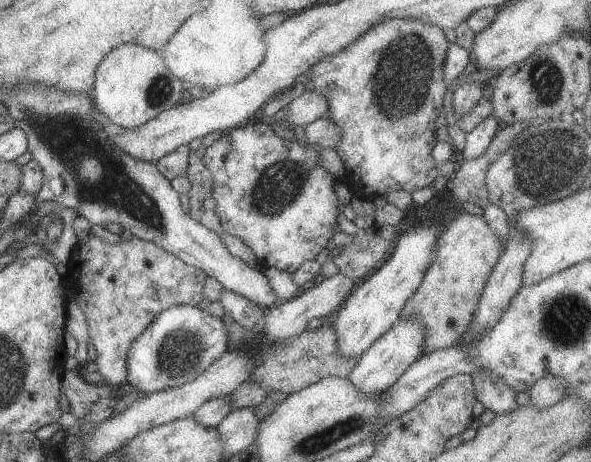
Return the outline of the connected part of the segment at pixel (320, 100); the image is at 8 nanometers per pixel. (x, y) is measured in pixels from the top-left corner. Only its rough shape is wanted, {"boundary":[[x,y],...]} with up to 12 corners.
{"boundary":[[310,89],[290,103],[283,124],[326,117],[329,99]]}

